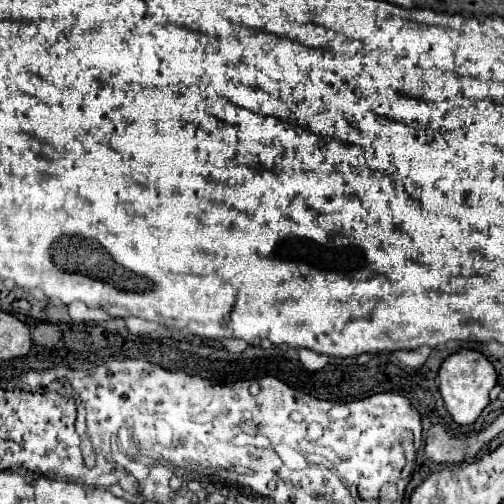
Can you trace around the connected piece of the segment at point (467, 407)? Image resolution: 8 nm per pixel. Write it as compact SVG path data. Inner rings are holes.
M463 348L463 350L451 354L441 364L439 378L441 378L439 390L441 390L441 396L445 400L447 410L451 412L451 416L457 424L467 426L467 424L473 424L477 420L477 416L481 414L481 410L489 404L489 390L497 382L497 372L483 352Z

